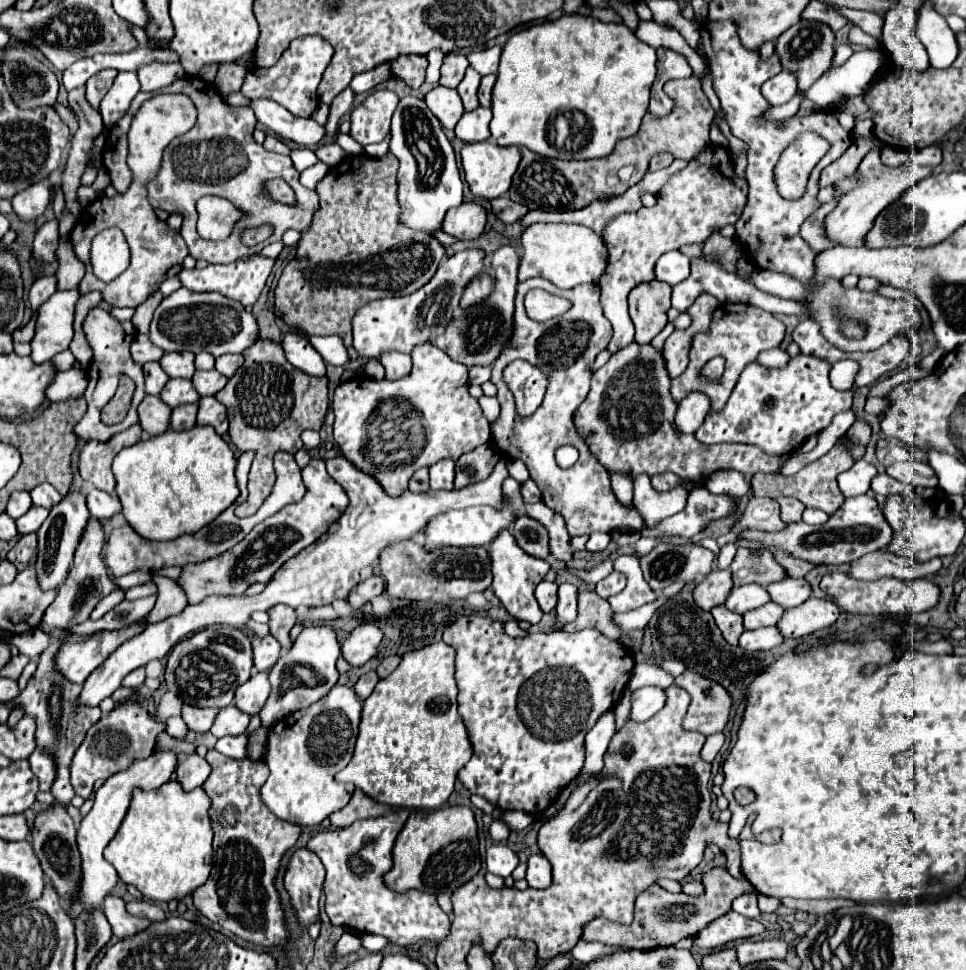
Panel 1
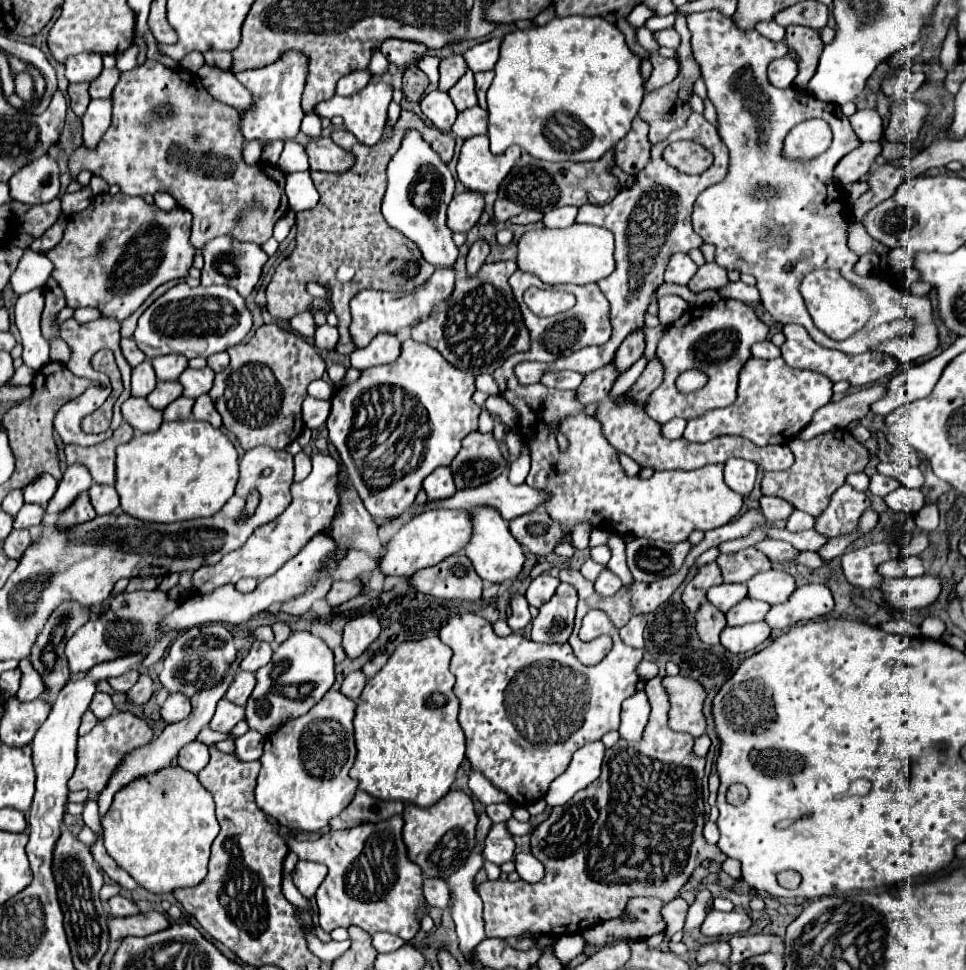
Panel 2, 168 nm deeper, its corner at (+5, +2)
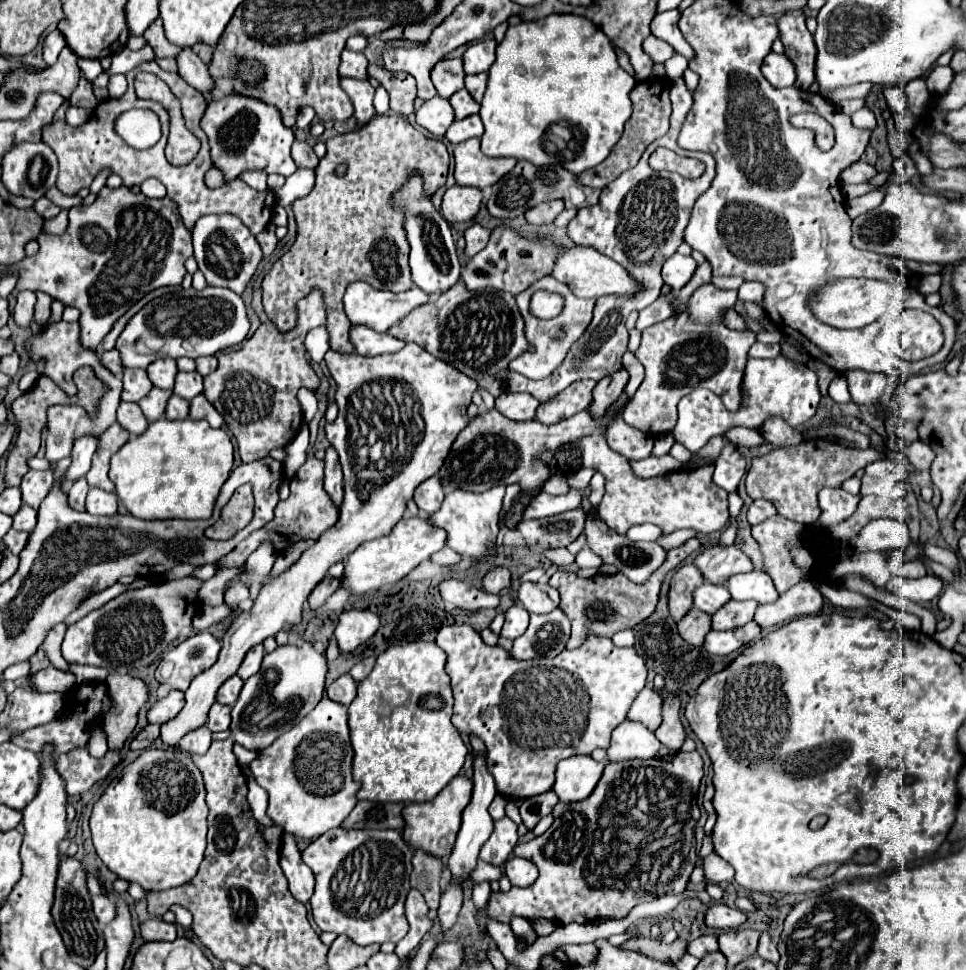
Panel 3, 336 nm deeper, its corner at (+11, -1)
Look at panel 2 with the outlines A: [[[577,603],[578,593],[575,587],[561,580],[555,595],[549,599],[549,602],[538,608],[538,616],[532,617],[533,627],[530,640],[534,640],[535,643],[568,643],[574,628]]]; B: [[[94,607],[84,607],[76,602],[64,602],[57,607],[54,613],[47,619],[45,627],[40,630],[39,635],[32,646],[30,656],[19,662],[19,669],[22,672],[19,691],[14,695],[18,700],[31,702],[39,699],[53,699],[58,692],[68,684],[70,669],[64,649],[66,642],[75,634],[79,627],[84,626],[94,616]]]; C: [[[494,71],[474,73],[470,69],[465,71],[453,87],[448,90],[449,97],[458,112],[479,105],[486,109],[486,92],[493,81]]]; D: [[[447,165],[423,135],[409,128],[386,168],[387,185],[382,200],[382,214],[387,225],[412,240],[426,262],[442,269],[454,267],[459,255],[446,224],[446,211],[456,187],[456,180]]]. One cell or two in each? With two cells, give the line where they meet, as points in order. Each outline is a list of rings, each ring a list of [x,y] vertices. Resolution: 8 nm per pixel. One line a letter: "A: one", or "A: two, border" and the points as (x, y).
A: one
B: two, border (28, 658), (30, 665), (40, 675), (45, 685), (42, 696)
C: two, border (474, 73), (474, 92), (478, 104)
D: one

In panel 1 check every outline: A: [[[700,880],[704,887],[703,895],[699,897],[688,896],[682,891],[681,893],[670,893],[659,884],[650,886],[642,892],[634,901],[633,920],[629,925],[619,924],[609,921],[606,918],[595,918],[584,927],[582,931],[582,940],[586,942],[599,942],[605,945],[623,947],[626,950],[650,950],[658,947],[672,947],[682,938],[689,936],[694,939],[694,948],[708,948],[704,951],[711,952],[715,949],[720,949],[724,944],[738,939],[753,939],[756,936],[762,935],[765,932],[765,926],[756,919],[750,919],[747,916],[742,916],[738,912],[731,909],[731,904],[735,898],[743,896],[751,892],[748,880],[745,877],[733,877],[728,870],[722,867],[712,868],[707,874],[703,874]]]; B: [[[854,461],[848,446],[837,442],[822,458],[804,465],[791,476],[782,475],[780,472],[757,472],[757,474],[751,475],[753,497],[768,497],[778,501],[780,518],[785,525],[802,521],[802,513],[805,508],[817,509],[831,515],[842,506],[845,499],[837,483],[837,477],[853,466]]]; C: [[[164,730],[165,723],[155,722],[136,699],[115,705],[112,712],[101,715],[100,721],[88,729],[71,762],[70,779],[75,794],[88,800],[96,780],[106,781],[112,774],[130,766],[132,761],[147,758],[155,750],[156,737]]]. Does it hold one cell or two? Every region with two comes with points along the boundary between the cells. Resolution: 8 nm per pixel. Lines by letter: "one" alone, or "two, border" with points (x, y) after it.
A: two, border (730, 909), (710, 921), (692, 936)
B: two, border (774, 498), (779, 495), (792, 496), (797, 498), (806, 507)
C: one

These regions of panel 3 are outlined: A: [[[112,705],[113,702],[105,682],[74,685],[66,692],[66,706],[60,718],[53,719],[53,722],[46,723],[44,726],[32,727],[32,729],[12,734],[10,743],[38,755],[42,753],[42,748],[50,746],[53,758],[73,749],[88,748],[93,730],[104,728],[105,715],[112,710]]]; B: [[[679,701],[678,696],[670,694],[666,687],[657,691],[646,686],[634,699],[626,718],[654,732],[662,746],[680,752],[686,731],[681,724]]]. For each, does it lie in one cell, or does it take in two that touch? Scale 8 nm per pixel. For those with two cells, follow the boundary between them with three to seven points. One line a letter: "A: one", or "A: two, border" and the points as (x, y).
A: one
B: two, border (659, 691), (662, 699), (661, 721), (654, 732)

